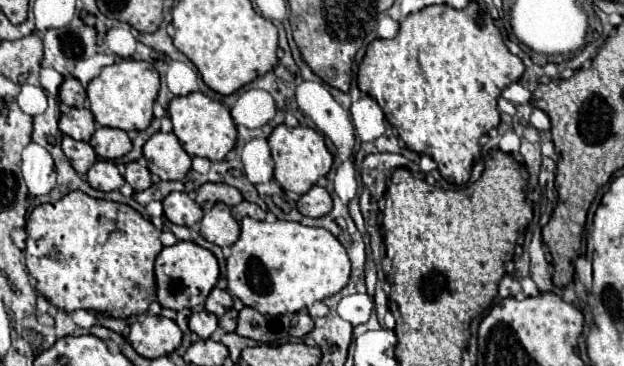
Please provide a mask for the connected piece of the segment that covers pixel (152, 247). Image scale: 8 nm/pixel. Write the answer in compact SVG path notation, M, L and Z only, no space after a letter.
M72 191L54 203L38 205L26 219L26 233L28 239L24 257L26 267L36 283L36 291L58 309L68 313L90 309L126 319L130 315L146 313L150 303L156 301L154 261L162 251L162 243L158 239L160 231L136 209L124 203L94 199L82 191Z

